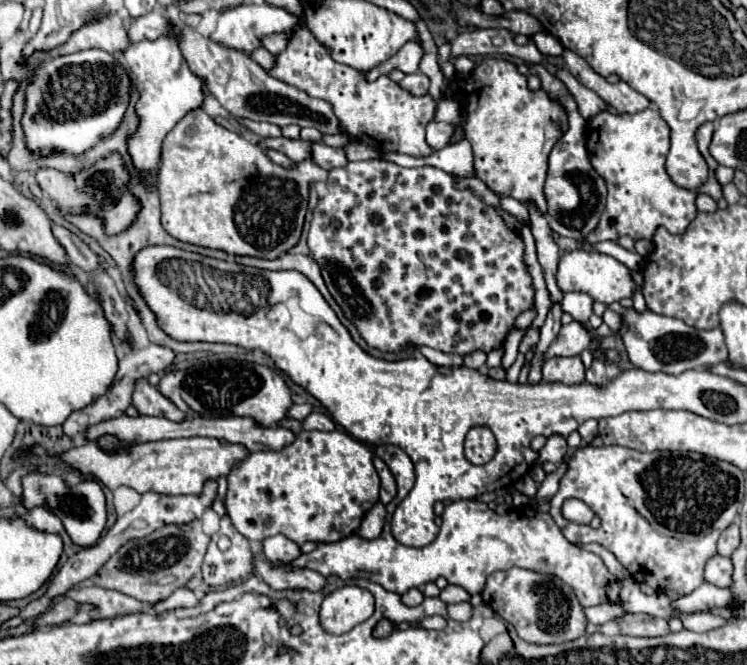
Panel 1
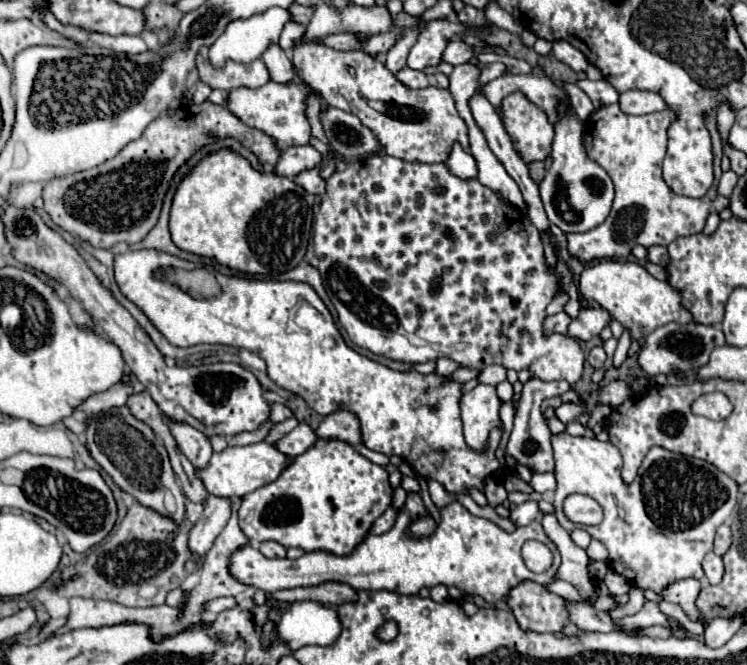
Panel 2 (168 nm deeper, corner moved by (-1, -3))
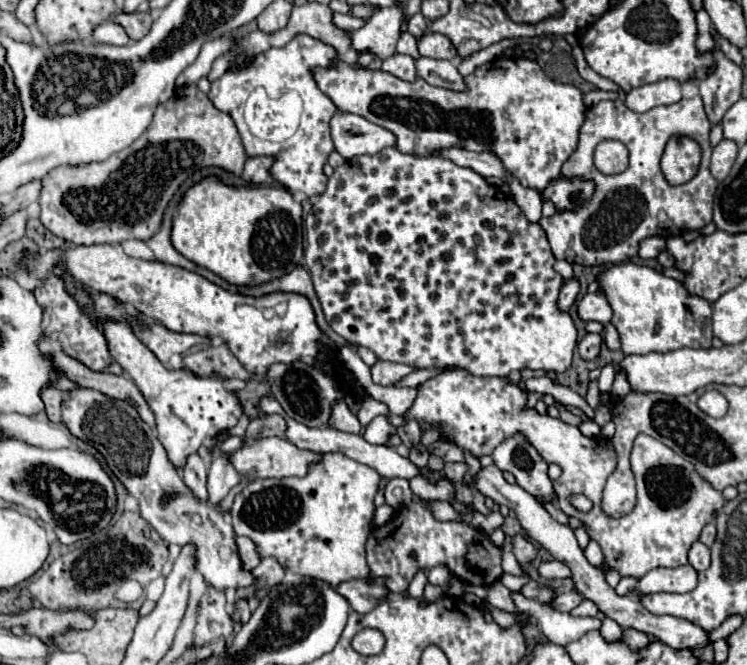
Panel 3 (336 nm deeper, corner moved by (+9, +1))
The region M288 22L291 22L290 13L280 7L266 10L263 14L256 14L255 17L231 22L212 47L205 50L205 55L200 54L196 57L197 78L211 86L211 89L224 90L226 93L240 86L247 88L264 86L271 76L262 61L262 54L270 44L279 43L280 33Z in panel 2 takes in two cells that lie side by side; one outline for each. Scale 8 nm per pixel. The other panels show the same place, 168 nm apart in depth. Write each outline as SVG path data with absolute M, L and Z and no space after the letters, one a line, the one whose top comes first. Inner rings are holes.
M280 7L266 10L263 14L256 14L255 17L231 22L231 25L228 25L224 33L212 44L212 47L205 50L209 65L216 69L223 69L229 61L250 63L256 58L261 58L270 44L279 43L280 33L288 22L291 22L290 13L287 9Z
M200 54L196 57L196 66L199 80L211 86L211 89L224 90L226 93L240 86L260 88L271 79L262 57L250 63L229 61L223 69L216 69L209 65L204 54Z

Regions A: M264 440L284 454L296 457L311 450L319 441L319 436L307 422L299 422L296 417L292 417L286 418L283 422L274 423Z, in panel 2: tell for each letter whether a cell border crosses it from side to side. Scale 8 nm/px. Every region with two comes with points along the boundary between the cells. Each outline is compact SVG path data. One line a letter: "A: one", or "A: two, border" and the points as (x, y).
A: two, border (299, 422), (280, 439), (272, 443)

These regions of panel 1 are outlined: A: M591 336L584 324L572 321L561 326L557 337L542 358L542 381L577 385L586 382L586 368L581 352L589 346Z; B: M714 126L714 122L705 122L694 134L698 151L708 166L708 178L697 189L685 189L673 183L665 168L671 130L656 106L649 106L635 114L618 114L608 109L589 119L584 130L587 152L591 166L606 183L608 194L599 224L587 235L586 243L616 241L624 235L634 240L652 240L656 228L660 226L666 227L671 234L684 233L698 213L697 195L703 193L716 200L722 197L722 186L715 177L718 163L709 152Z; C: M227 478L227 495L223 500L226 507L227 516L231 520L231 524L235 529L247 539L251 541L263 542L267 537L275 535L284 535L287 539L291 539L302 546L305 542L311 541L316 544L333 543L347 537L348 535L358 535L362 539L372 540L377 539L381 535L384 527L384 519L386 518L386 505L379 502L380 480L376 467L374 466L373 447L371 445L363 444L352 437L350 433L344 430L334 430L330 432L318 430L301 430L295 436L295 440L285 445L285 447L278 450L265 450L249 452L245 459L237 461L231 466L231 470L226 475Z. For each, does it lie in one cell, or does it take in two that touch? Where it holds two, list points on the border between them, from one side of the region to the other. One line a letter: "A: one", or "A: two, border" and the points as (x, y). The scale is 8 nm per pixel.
A: two, border (579, 355), (555, 356), (548, 358), (543, 363)
B: one
C: two, border (378, 502), (363, 516), (356, 533)

